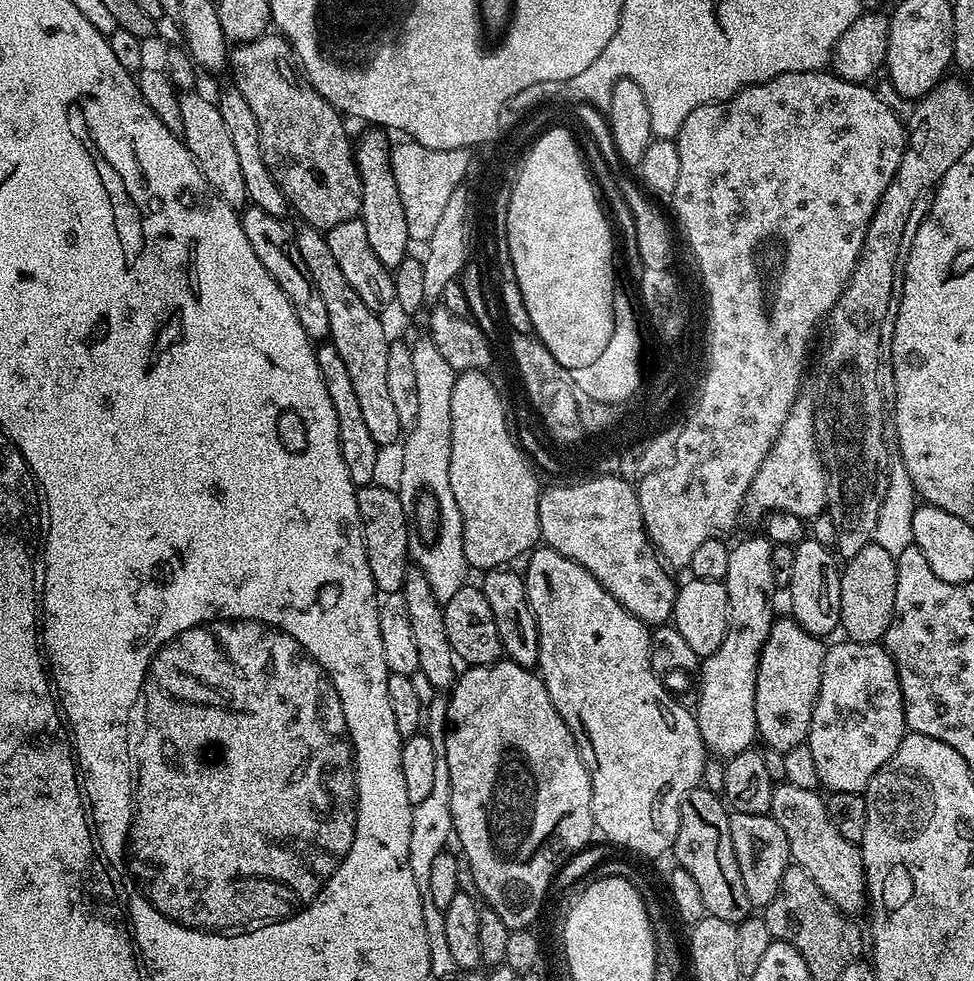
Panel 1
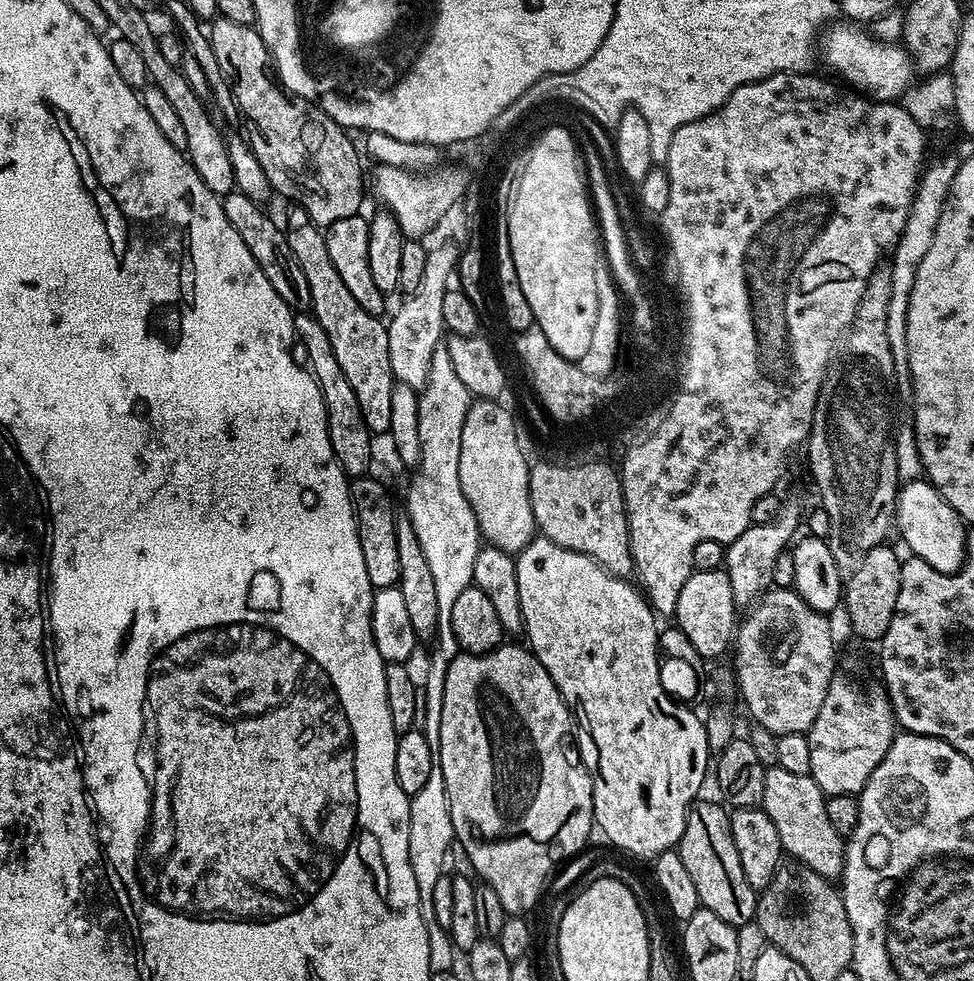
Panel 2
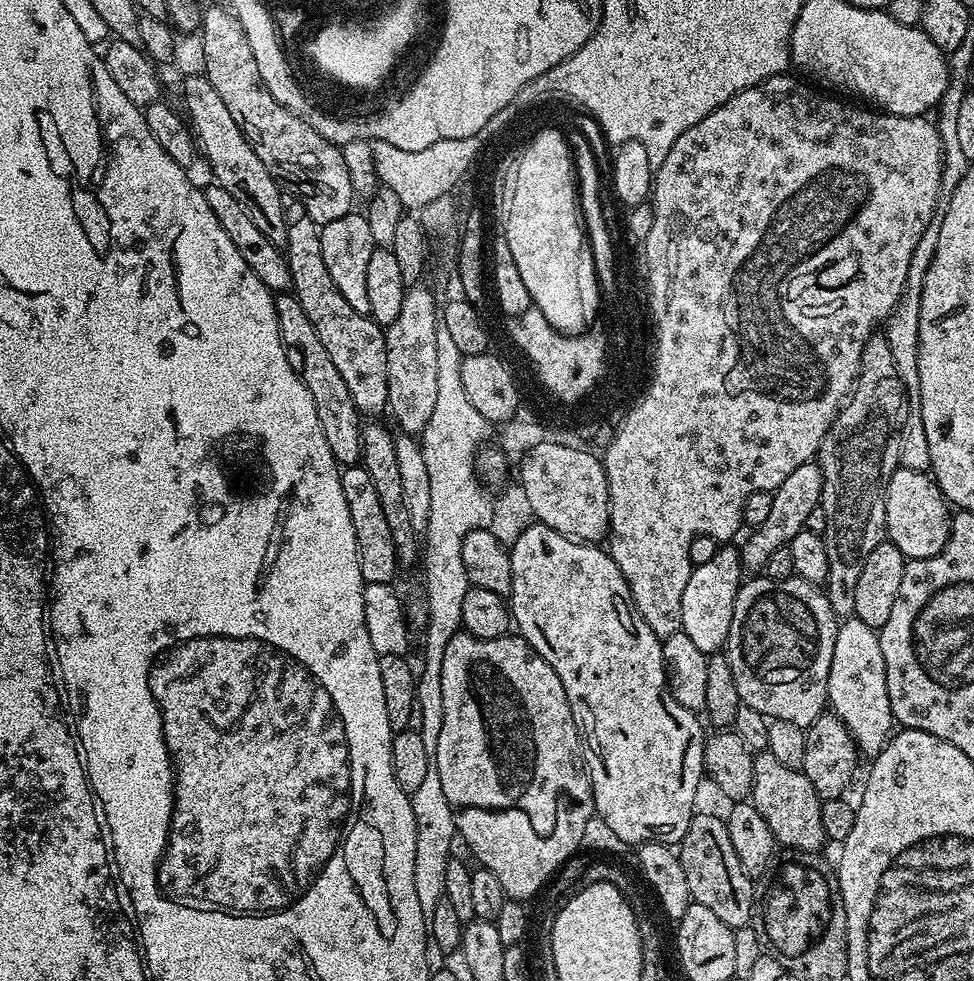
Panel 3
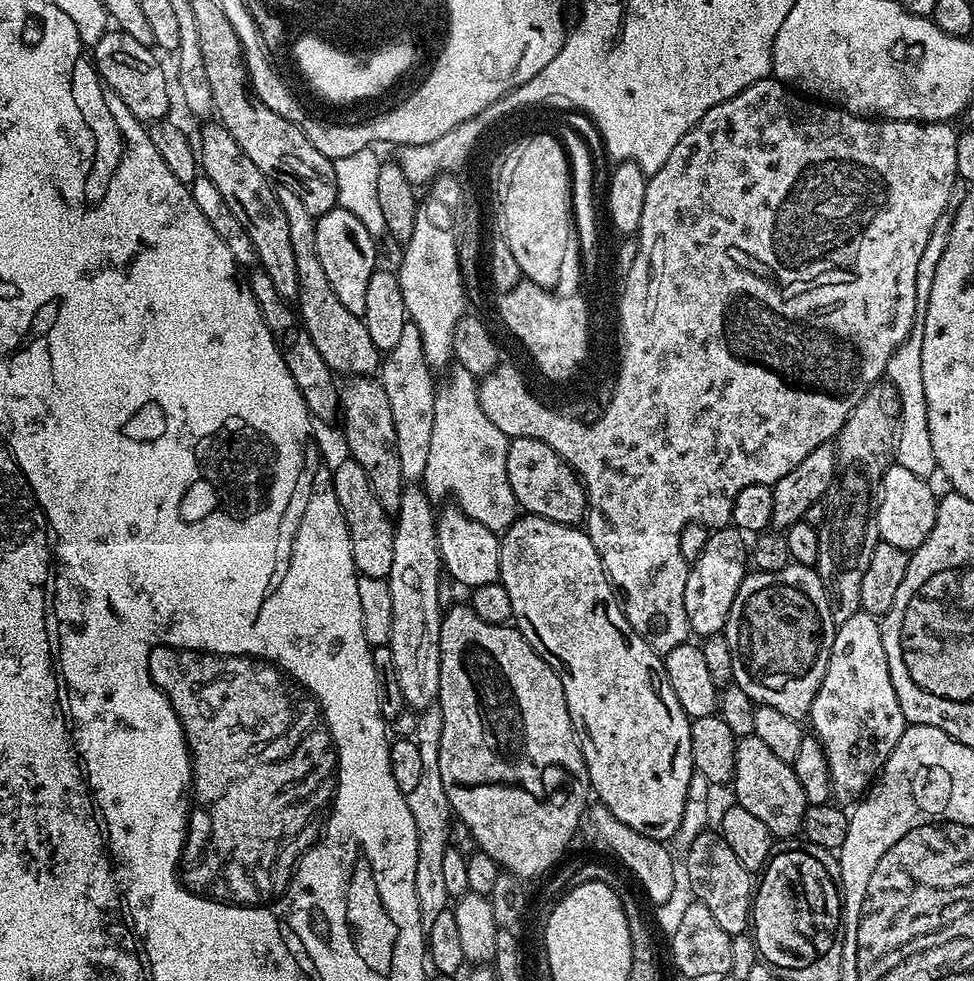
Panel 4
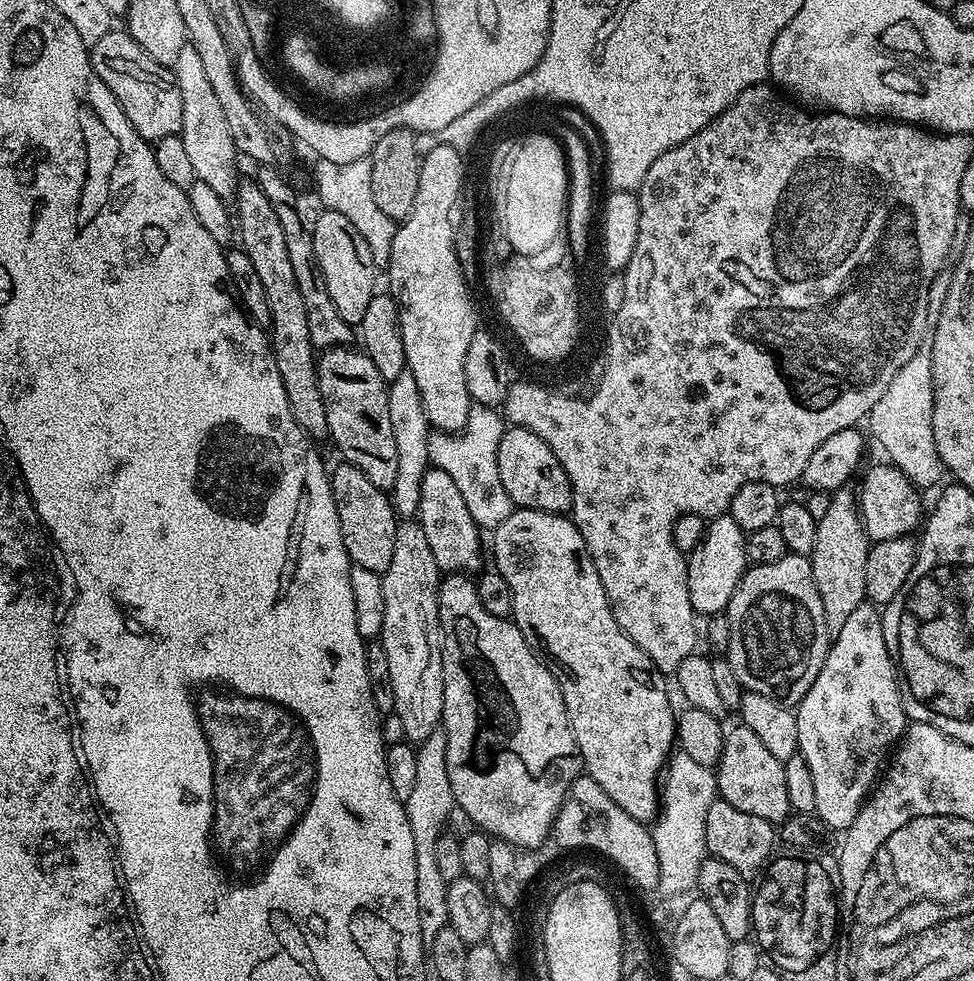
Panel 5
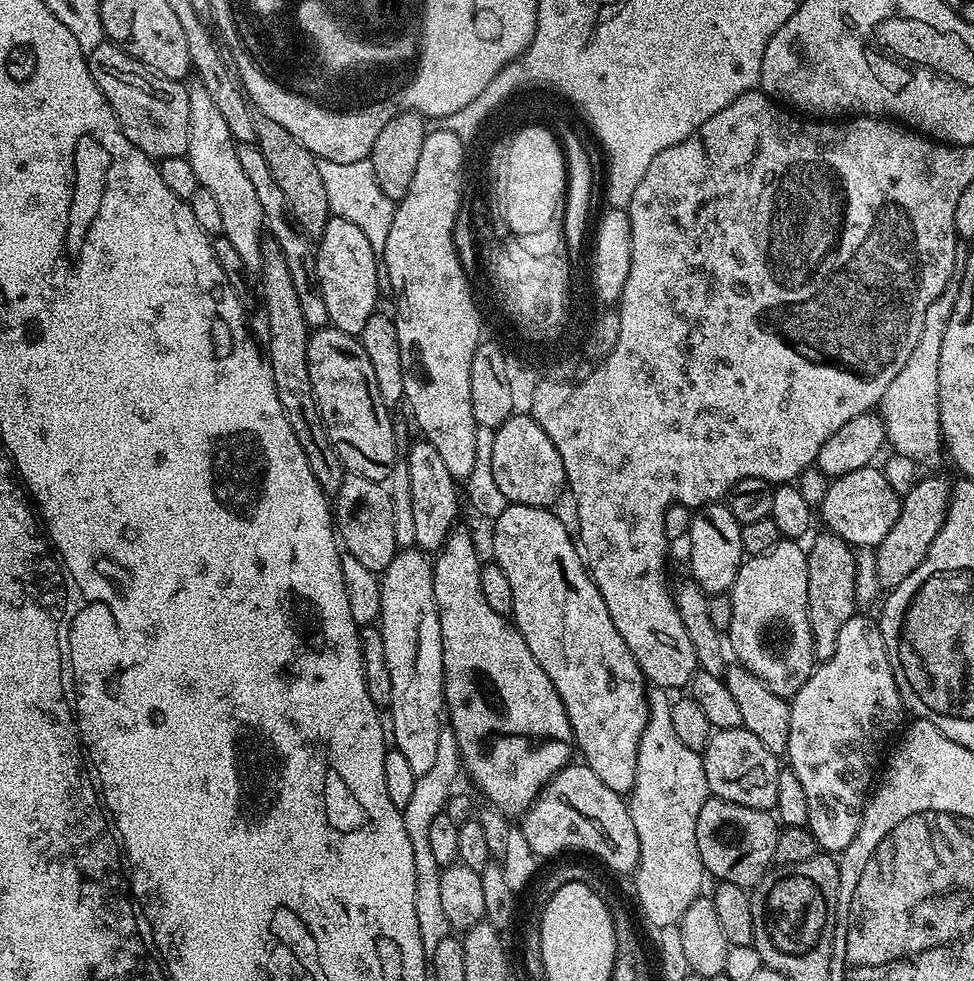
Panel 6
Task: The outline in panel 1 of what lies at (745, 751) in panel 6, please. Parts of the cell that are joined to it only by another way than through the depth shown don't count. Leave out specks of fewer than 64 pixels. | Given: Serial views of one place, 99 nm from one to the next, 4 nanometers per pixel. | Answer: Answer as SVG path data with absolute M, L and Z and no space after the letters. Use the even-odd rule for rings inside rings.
M780 782L772 790L771 815L782 826L788 839L788 855L795 867L806 870L810 878L826 894L828 901L845 914L853 914L865 907L866 889L864 886L864 863L857 845L846 842L838 830L834 830L834 822L830 822L830 814L824 805L825 797L819 791L802 790L802 786L794 786Z

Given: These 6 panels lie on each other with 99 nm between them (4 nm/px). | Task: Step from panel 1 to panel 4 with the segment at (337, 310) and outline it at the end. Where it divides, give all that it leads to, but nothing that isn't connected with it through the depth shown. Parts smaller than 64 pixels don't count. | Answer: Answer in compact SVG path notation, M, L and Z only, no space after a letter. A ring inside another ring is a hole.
M277 187L276 197L282 210L286 210L286 222L290 222L290 243L294 246L294 262L298 269L295 303L298 305L300 323L310 334L314 346L318 346L318 354L326 358L326 366L330 366L333 373L341 377L344 375L344 378L371 377L381 367L382 353L374 346L370 330L366 330L363 319L350 314L350 310L338 302L334 290L330 290L330 281L322 270L322 262L318 262L318 245L314 243L315 219L310 210L302 206L302 198L298 198L294 190Z

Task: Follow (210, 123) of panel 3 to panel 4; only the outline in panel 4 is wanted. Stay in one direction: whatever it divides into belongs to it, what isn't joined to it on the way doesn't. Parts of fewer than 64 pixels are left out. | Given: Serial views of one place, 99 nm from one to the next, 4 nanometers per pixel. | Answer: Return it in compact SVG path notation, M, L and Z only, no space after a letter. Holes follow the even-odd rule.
M213 122L209 128L200 132L198 140L198 159L203 175L218 186L222 198L226 198L226 206L234 210L234 218L242 222L246 234L256 247L259 267L266 274L270 274L270 282L274 282L274 290L282 294L282 298L289 302L295 301L298 294L298 269L294 262L294 246L290 243L290 222L286 222L286 210L276 197L276 188L246 154L242 154L242 146L234 142L234 134L226 130L223 124Z

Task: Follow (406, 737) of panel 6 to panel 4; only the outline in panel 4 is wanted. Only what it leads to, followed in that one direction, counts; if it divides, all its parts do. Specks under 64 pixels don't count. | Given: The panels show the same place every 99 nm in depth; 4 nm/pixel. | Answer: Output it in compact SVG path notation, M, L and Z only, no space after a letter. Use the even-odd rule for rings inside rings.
M405 487L402 502L394 513L394 563L387 579L394 606L394 626L387 645L392 652L398 686L402 686L402 698L413 710L433 707L440 694L442 561L436 533L438 512L432 507L433 501L423 487Z

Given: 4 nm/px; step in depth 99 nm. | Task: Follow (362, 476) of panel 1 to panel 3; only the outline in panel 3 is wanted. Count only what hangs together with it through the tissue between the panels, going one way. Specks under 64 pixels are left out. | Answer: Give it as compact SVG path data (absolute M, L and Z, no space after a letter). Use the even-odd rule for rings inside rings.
M291 291L276 296L276 313L278 314L278 330L289 349L300 351L298 371L304 379L306 390L310 390L310 398L314 398L314 410L318 410L318 422L322 426L322 434L330 445L330 454L334 454L337 464L347 466L361 463L364 447L362 446L362 414L354 406L354 398L350 398L350 389L342 374L338 374L330 354L326 354L326 346L318 338L318 330L306 318L306 310L298 302Z

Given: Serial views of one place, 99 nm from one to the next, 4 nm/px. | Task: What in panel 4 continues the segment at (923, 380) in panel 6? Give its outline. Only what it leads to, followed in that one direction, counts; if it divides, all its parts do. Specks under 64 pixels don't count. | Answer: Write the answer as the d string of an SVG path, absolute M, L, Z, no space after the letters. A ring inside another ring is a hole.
M913 330L904 343L892 352L890 362L884 371L887 383L896 387L900 399L900 422L896 430L895 463L906 466L913 474L925 478L937 471L934 450L930 446L930 430L926 418L926 390L922 386L922 334Z

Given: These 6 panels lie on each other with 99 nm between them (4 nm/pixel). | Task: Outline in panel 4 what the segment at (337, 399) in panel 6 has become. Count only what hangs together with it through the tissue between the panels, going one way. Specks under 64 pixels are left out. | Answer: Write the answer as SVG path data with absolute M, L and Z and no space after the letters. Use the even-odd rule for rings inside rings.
M354 376L347 381L348 385L340 388L340 416L344 420L344 440L348 443L347 455L366 470L366 478L370 478L370 486L378 502L382 502L382 510L394 514L402 502L402 494L406 482L402 478L402 466L398 463L398 438L394 434L394 414L390 410L390 398L386 398L386 390L379 379L367 376Z

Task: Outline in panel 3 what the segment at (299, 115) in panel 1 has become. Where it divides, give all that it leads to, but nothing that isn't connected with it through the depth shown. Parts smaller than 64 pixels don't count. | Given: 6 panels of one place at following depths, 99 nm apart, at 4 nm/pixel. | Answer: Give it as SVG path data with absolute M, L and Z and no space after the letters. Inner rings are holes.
M205 7L202 12L198 37L204 51L203 75L210 78L210 86L218 90L254 154L262 158L262 166L270 170L281 189L299 198L302 206L306 206L306 214L314 218L317 226L342 218L353 211L354 193L340 148L322 138L314 126L282 106L264 89L258 74L258 62L254 62L254 50L250 50L250 38L246 38L246 30L242 30L235 15L224 8Z

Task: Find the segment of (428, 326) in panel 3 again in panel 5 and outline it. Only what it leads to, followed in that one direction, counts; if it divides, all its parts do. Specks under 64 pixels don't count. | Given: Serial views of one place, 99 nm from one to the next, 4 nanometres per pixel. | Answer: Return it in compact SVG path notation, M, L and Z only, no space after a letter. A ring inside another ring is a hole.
M404 371L388 384L388 405L390 406L390 426L394 426L394 446L398 446L398 475L390 490L390 499L396 515L408 522L419 513L422 498L422 478L430 467L428 459L428 437L430 425L422 404L422 394L418 394L418 382L412 373Z

